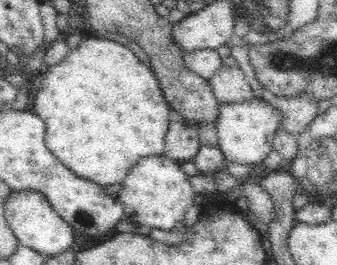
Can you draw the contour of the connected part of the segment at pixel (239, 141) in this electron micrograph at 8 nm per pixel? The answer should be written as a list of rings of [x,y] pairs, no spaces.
[[[260,99],[244,100],[242,103],[221,104],[215,122],[219,146],[226,160],[237,164],[260,164],[273,151],[274,139],[282,124],[280,109]]]

